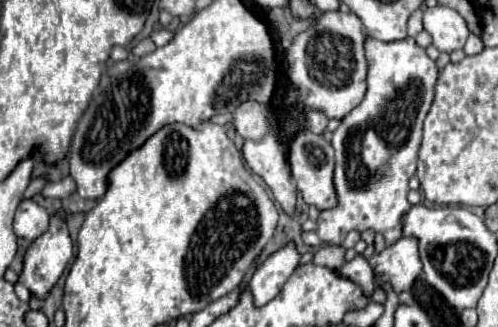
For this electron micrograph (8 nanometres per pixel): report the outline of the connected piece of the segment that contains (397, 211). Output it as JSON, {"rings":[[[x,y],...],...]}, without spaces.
{"rings":[[[367,38],[365,54],[369,62],[367,74],[367,94],[363,102],[353,108],[333,132],[333,148],[335,148],[335,190],[339,198],[339,206],[321,212],[317,218],[317,236],[325,244],[341,246],[347,232],[357,230],[363,232],[367,228],[383,234],[385,244],[395,244],[403,234],[403,214],[411,208],[407,194],[409,194],[409,180],[417,168],[417,152],[421,146],[421,132],[423,120],[431,106],[433,98],[433,84],[437,78],[437,64],[431,60],[423,48],[415,44],[413,38],[405,38],[399,42],[379,42],[375,38]]]}

